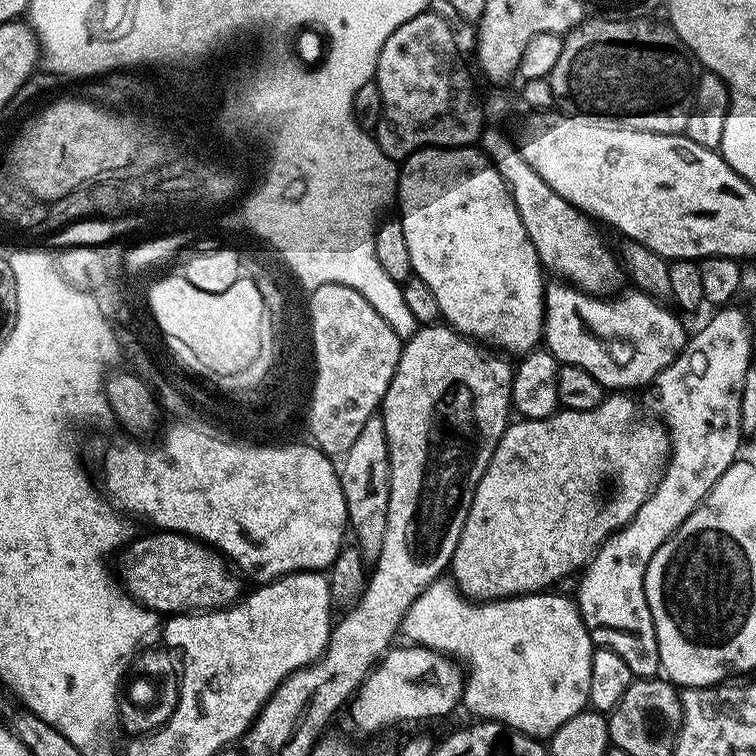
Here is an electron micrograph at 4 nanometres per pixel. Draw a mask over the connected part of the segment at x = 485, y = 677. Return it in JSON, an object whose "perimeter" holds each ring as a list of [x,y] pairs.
{"perimeter":[[[441,578],[418,594],[414,602],[404,615],[402,625],[402,636],[405,636],[407,643],[412,646],[429,648],[435,652],[442,652],[445,656],[451,656],[457,662],[466,663],[466,679],[464,681],[464,698],[463,707],[469,708],[473,712],[473,717],[479,718],[484,722],[495,722],[498,724],[507,724],[509,728],[514,728],[518,732],[533,738],[549,738],[554,735],[564,722],[569,722],[570,718],[579,712],[585,711],[589,707],[588,695],[590,694],[590,662],[594,645],[587,626],[584,625],[584,619],[578,609],[576,609],[575,599],[571,595],[559,596],[556,590],[545,590],[542,592],[530,592],[527,596],[510,596],[507,600],[486,600],[477,602],[463,595],[459,588],[456,587],[456,581],[451,578]]]}

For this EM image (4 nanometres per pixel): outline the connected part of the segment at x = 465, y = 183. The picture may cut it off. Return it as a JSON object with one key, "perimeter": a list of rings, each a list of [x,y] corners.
{"perimeter":[[[479,147],[422,148],[409,156],[407,160],[403,161],[398,172],[399,204],[398,219],[402,230],[406,233],[406,246],[410,250],[413,273],[418,278],[422,278],[422,282],[426,282],[426,286],[430,286],[434,298],[438,298],[443,323],[447,324],[449,328],[455,328],[461,336],[467,336],[476,342],[483,342],[485,345],[496,350],[503,350],[505,353],[523,354],[533,351],[541,343],[544,335],[544,289],[546,287],[544,276],[546,277],[546,272],[534,250],[534,242],[530,242],[530,234],[526,234],[526,226],[522,226],[522,218],[518,218],[514,198],[510,194],[506,182],[502,182],[502,174],[498,174],[496,167],[489,162]]]}

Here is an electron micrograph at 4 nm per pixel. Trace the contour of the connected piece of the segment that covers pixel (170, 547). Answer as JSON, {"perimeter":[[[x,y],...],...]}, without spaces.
{"perimeter":[[[152,530],[149,533],[149,536],[137,535],[122,552],[122,584],[139,604],[161,614],[183,614],[226,608],[241,599],[241,577],[215,548],[181,532]]]}

